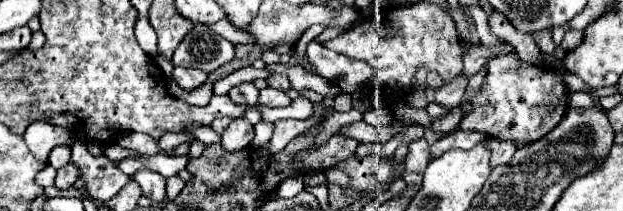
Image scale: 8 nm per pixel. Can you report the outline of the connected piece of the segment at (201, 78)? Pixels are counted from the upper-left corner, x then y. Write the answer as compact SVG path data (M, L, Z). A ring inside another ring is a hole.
M175 68L173 70L173 80L177 82L177 86L181 90L191 92L191 90L199 88L207 80L207 74L199 72L197 68Z

